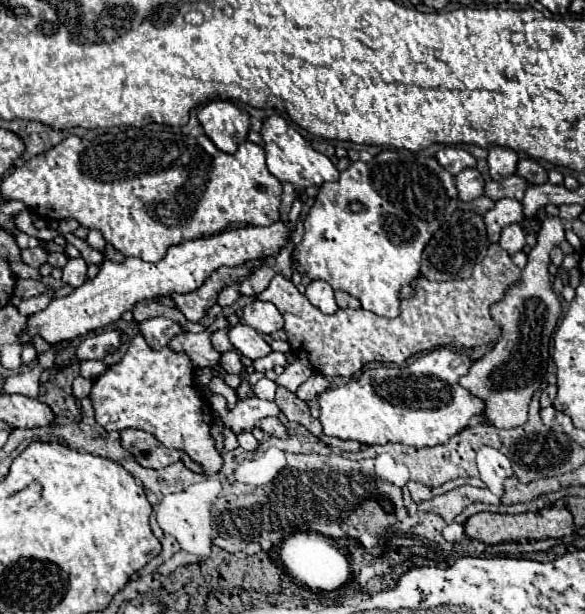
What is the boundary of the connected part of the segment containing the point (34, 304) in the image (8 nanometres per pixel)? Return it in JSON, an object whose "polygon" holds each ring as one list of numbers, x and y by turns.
{"polygon":[[49,290,49,292,45,292,45,294,41,294,41,296,27,298,27,300,23,300,23,302,21,302,17,308,19,308,19,312,21,312,21,314,25,314,25,316,37,314,37,312,45,310,45,308,51,304,53,294,55,294,55,290]]}

